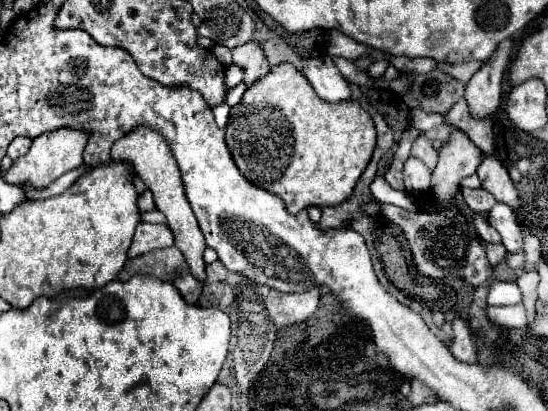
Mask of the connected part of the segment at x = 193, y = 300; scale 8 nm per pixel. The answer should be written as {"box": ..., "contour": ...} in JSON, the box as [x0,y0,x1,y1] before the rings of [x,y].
{"box":[118,247,202,305],"contour":[[[176,247],[156,249],[146,255],[128,259],[124,269],[120,271],[118,279],[126,281],[126,279],[134,277],[136,273],[138,275],[156,275],[160,281],[166,281],[166,283],[172,283],[174,287],[178,287],[178,291],[182,293],[186,303],[196,305],[200,299],[200,293],[202,293],[202,283],[198,279],[194,279],[184,267],[186,267],[184,255]]]}

